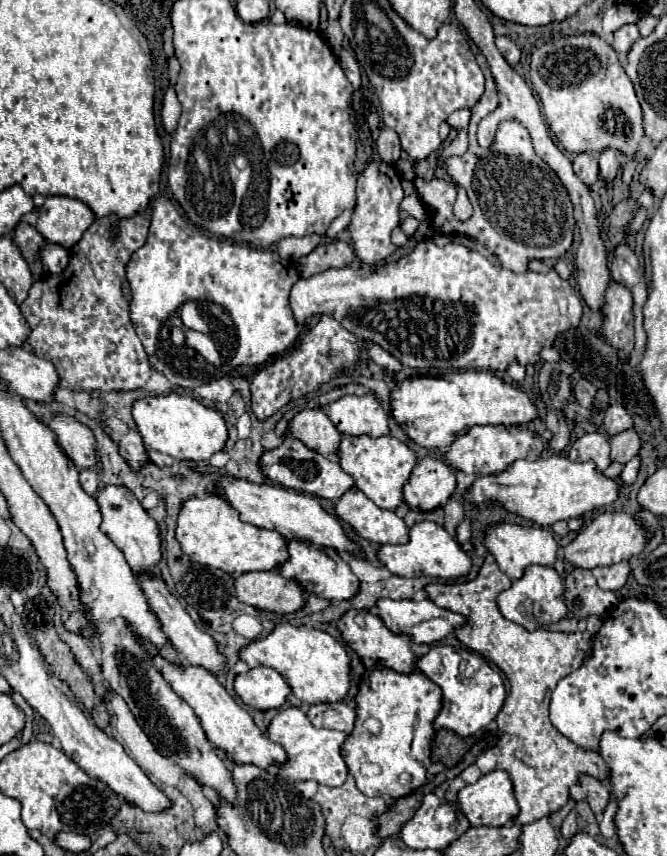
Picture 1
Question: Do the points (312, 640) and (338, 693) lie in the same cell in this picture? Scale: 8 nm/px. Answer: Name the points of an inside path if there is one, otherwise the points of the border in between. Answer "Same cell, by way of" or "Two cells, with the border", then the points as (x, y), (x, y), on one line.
Same cell, by way of (332, 680)

